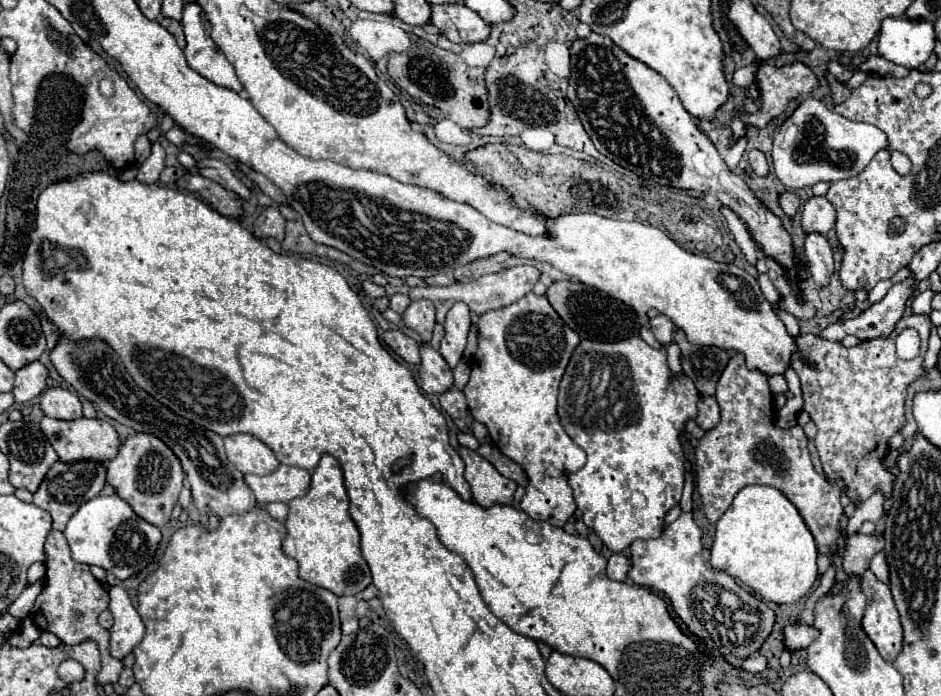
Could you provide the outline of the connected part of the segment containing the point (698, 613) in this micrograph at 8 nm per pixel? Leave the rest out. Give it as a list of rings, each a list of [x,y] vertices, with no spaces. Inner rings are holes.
[[[681,514],[659,538],[635,540],[631,550],[629,578],[643,588],[665,594],[691,634],[707,648],[705,654],[743,660],[763,646],[775,626],[775,612],[753,592],[743,590],[729,574],[709,570],[701,558],[701,530],[691,514]]]

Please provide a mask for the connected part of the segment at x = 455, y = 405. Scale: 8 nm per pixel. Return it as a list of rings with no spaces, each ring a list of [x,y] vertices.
[[[449,388],[447,392],[441,394],[439,402],[441,402],[441,408],[451,418],[465,418],[467,416],[467,400],[465,400],[465,394],[461,390]]]

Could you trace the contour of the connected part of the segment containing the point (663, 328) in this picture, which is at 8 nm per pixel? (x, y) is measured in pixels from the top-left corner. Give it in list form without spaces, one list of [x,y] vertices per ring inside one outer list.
[[[657,314],[649,318],[649,328],[661,344],[669,344],[673,340],[673,322],[667,316]]]

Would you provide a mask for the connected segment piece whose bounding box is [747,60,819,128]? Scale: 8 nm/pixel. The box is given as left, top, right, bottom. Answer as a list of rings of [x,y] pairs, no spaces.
[[[799,60],[789,66],[775,68],[767,62],[760,62],[755,74],[755,84],[761,90],[763,108],[747,118],[749,126],[765,128],[773,118],[777,118],[789,102],[799,94],[811,94],[819,80],[817,76]]]

